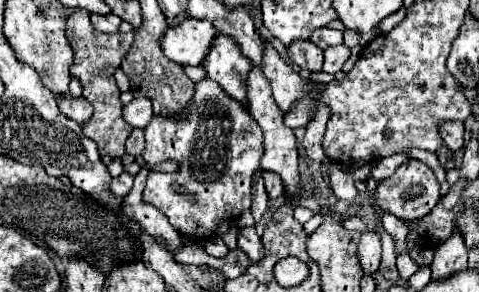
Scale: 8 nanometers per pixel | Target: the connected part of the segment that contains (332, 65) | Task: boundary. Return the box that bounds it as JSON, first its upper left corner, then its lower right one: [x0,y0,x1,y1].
[323,44,351,74]

